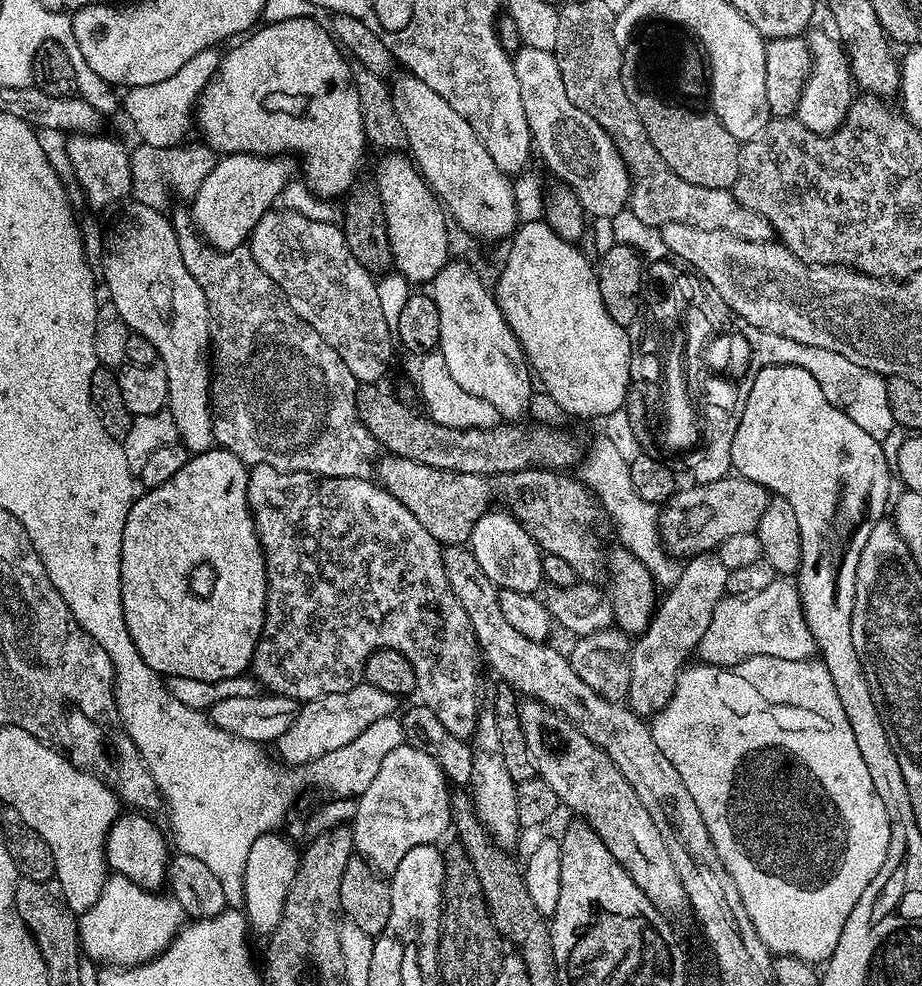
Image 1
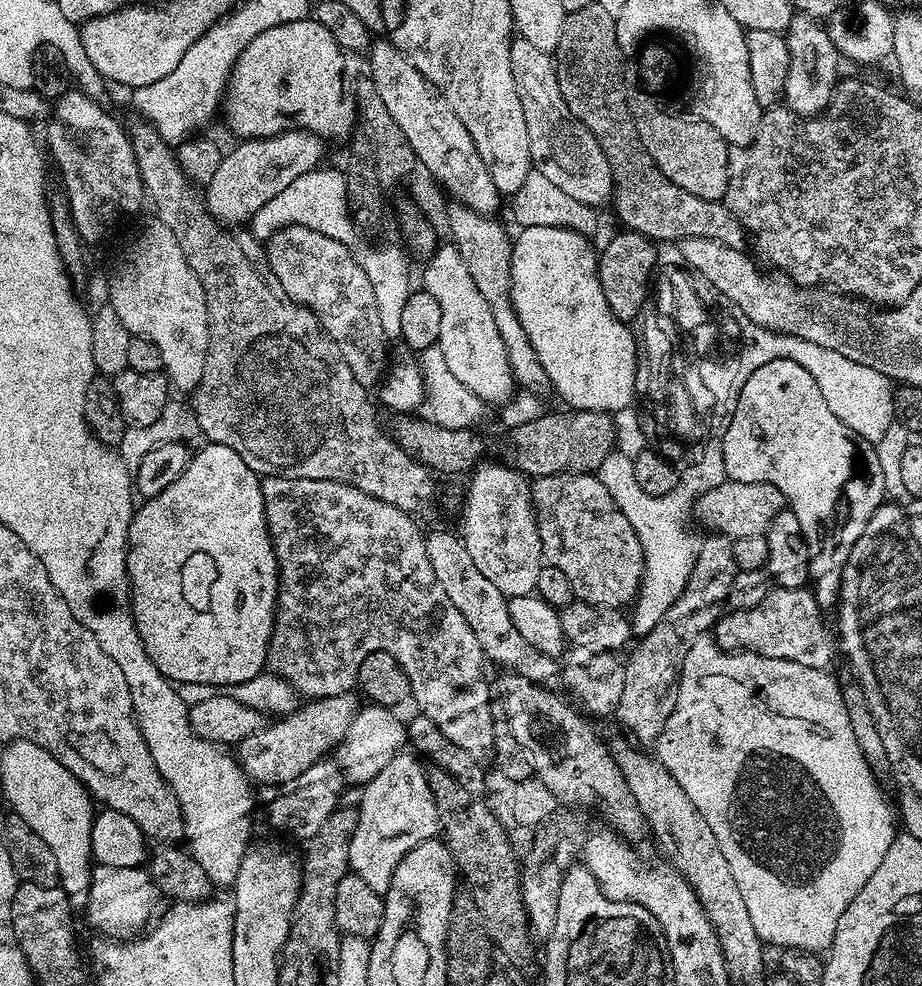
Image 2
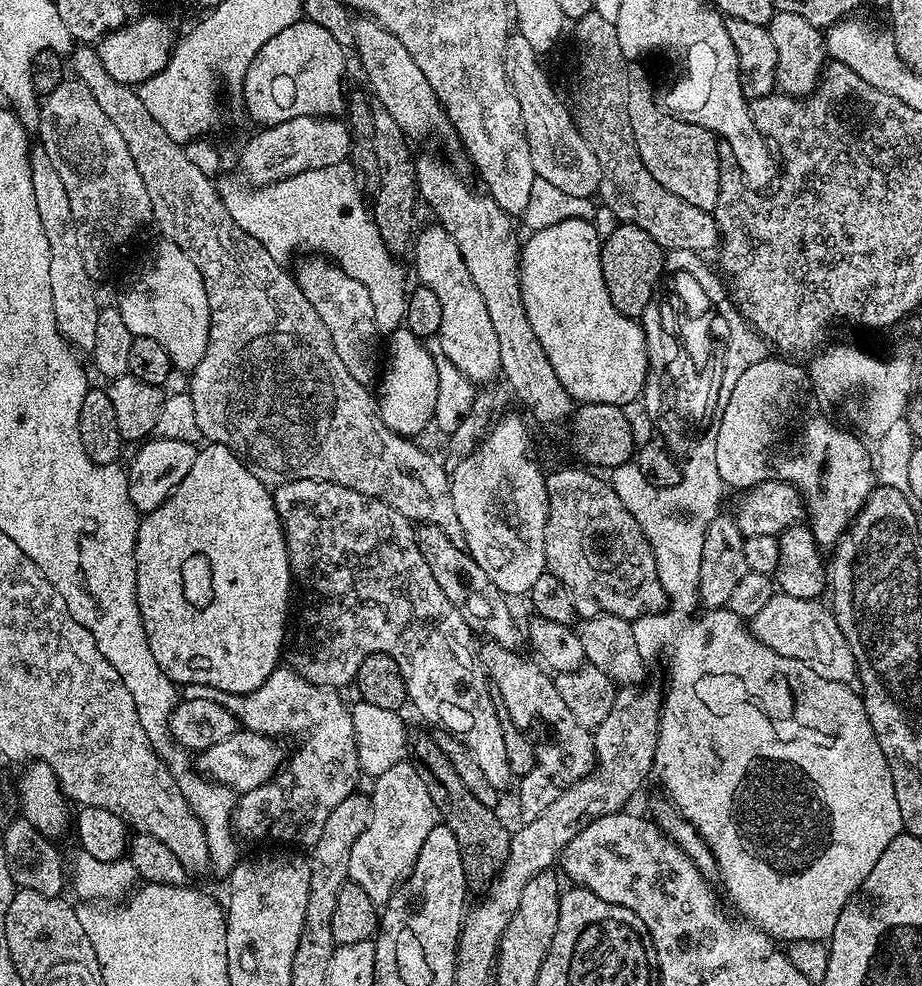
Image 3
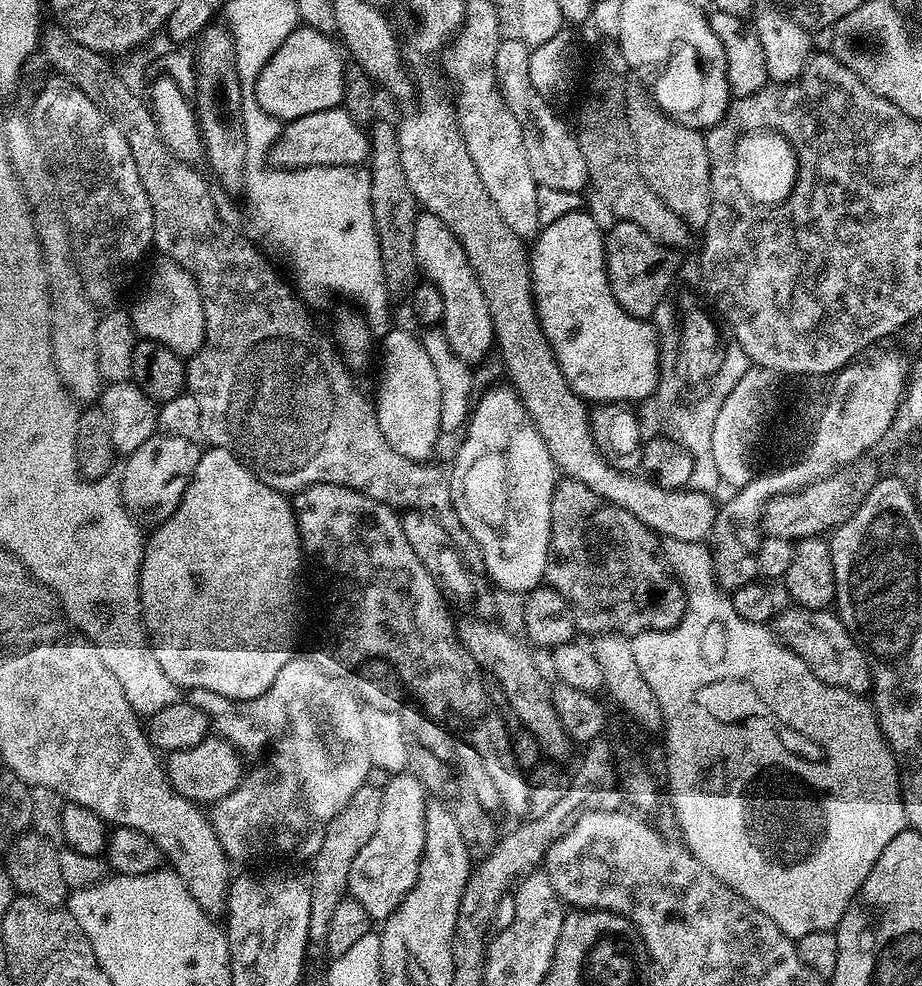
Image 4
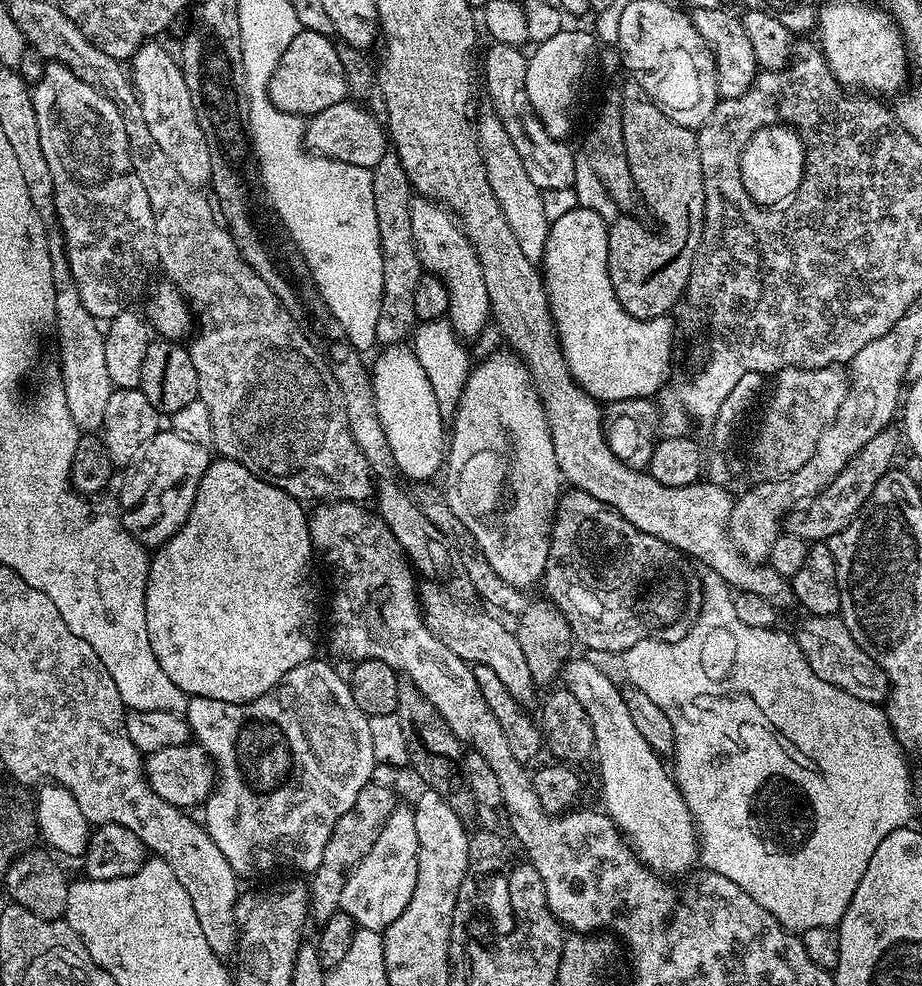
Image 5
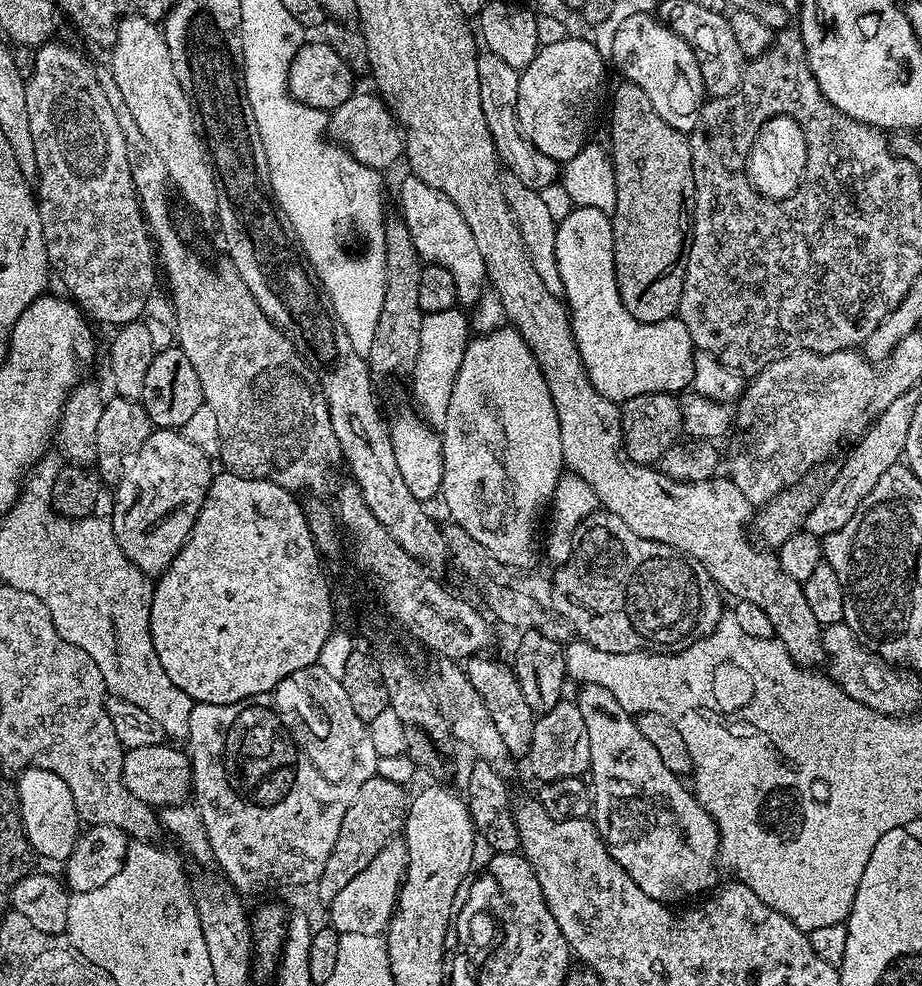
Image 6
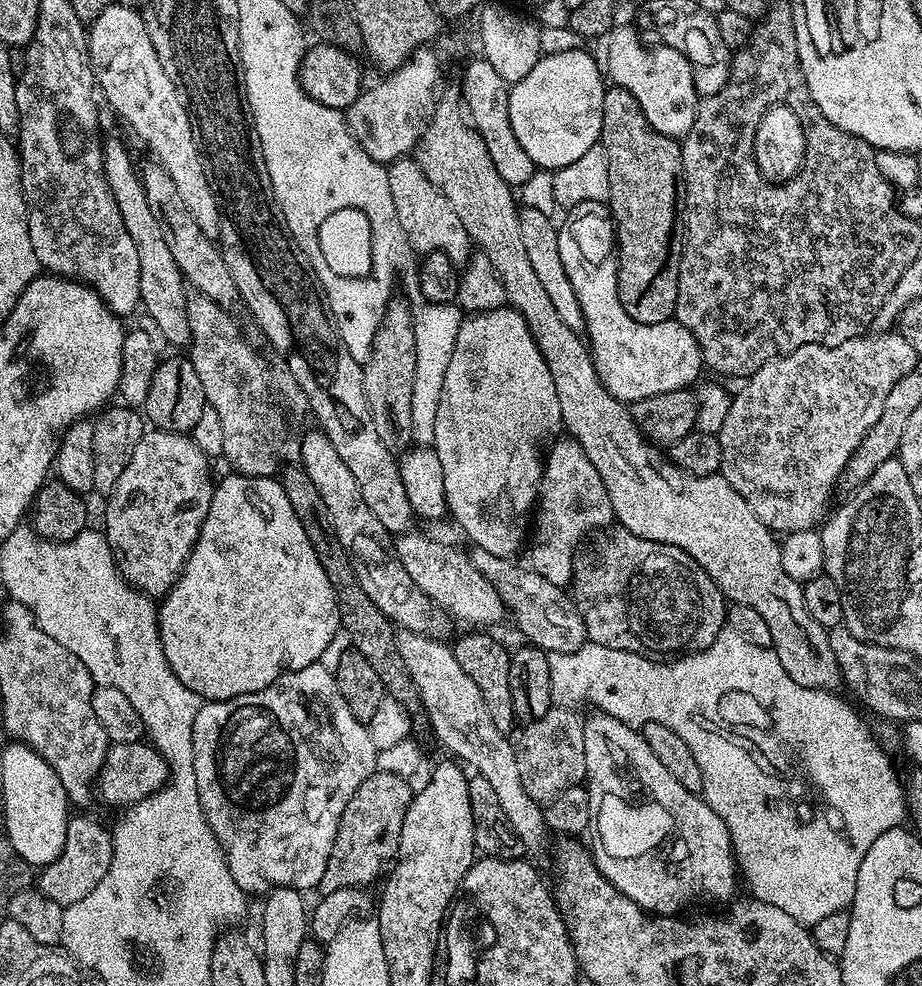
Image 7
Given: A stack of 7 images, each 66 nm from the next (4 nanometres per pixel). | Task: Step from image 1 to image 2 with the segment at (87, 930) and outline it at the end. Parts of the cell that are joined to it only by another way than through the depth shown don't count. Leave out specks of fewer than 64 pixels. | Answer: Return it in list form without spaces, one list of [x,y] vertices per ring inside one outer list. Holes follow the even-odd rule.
[[[96,864],[94,868],[94,898],[89,899],[86,915],[99,935],[117,942],[127,942],[143,933],[153,919],[158,893],[156,884],[148,875],[147,867],[119,868]]]

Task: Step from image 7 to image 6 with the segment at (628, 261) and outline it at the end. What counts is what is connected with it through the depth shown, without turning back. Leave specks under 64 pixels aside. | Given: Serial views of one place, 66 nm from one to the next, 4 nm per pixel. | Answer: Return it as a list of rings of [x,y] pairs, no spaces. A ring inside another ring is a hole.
[[[620,82],[612,92],[612,144],[614,182],[618,190],[616,209],[610,214],[614,234],[614,270],[622,306],[638,318],[653,324],[671,320],[679,313],[684,281],[684,262],[690,239],[690,217],[694,194],[694,170],[690,162],[690,142],[685,133],[666,122],[650,106],[642,86]]]

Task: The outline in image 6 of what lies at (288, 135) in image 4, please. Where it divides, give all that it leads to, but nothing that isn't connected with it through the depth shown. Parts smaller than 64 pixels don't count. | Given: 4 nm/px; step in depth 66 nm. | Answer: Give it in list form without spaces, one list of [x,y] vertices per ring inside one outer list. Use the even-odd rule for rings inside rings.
[[[353,91],[342,106],[331,109],[328,117],[327,135],[349,152],[355,160],[377,170],[385,170],[396,159],[401,159],[404,150],[402,129],[396,122],[388,105],[375,91]]]

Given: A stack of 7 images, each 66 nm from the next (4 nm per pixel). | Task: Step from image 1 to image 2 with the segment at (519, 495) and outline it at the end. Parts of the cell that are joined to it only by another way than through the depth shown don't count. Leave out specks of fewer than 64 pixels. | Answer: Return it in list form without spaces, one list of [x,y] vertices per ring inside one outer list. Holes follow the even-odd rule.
[[[590,472],[546,474],[531,481],[530,491],[544,560],[550,566],[558,566],[558,570],[566,574],[573,597],[580,602],[607,608],[623,609],[624,604],[631,605],[640,591],[644,578],[642,542],[638,542],[638,536],[634,534],[634,528],[627,521],[626,514],[622,514],[614,498],[610,498],[610,490],[602,486],[599,475]]]

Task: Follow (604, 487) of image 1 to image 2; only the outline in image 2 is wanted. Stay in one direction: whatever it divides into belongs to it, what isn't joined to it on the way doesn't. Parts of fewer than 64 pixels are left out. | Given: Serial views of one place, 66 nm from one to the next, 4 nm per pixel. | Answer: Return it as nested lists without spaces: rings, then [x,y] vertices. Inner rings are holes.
[[[613,450],[602,462],[598,475],[602,486],[610,490],[610,498],[614,498],[618,510],[626,514],[638,542],[642,542],[644,578],[634,601],[636,613],[630,616],[635,635],[642,637],[656,625],[662,614],[666,614],[686,586],[690,570],[694,570],[694,562],[698,558],[702,536],[699,531],[692,532],[690,521],[694,512],[684,512],[684,508],[664,508],[664,500],[648,500],[648,494],[640,489],[634,478],[634,462],[626,454]]]

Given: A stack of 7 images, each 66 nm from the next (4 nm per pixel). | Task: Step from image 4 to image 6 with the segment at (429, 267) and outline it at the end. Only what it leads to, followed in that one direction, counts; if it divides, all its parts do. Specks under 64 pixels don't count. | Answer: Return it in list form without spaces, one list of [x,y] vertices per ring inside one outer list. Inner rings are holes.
[[[408,174],[400,184],[399,215],[406,222],[406,230],[410,230],[410,238],[414,242],[414,250],[421,261],[446,266],[454,278],[456,298],[461,305],[475,305],[482,295],[488,275],[486,262],[482,262],[482,253],[474,242],[474,233],[466,226],[466,218],[462,218],[462,210],[446,198],[434,186],[422,182],[422,178]]]

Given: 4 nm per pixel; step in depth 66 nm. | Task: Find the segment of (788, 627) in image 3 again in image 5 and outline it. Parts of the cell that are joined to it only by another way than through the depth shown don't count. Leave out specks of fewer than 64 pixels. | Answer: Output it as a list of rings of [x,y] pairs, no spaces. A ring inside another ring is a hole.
[[[839,615],[808,616],[801,622],[800,629],[795,629],[794,635],[800,644],[802,654],[810,662],[814,674],[818,674],[818,678],[822,678],[822,682],[830,682],[830,686],[838,686],[842,690],[846,690],[846,694],[854,694],[854,698],[862,698],[862,702],[883,705],[887,701],[888,679],[886,674],[876,665],[874,658],[870,658],[870,654],[866,654],[866,650],[862,650],[862,646],[858,646],[858,642],[854,642],[850,630]]]

